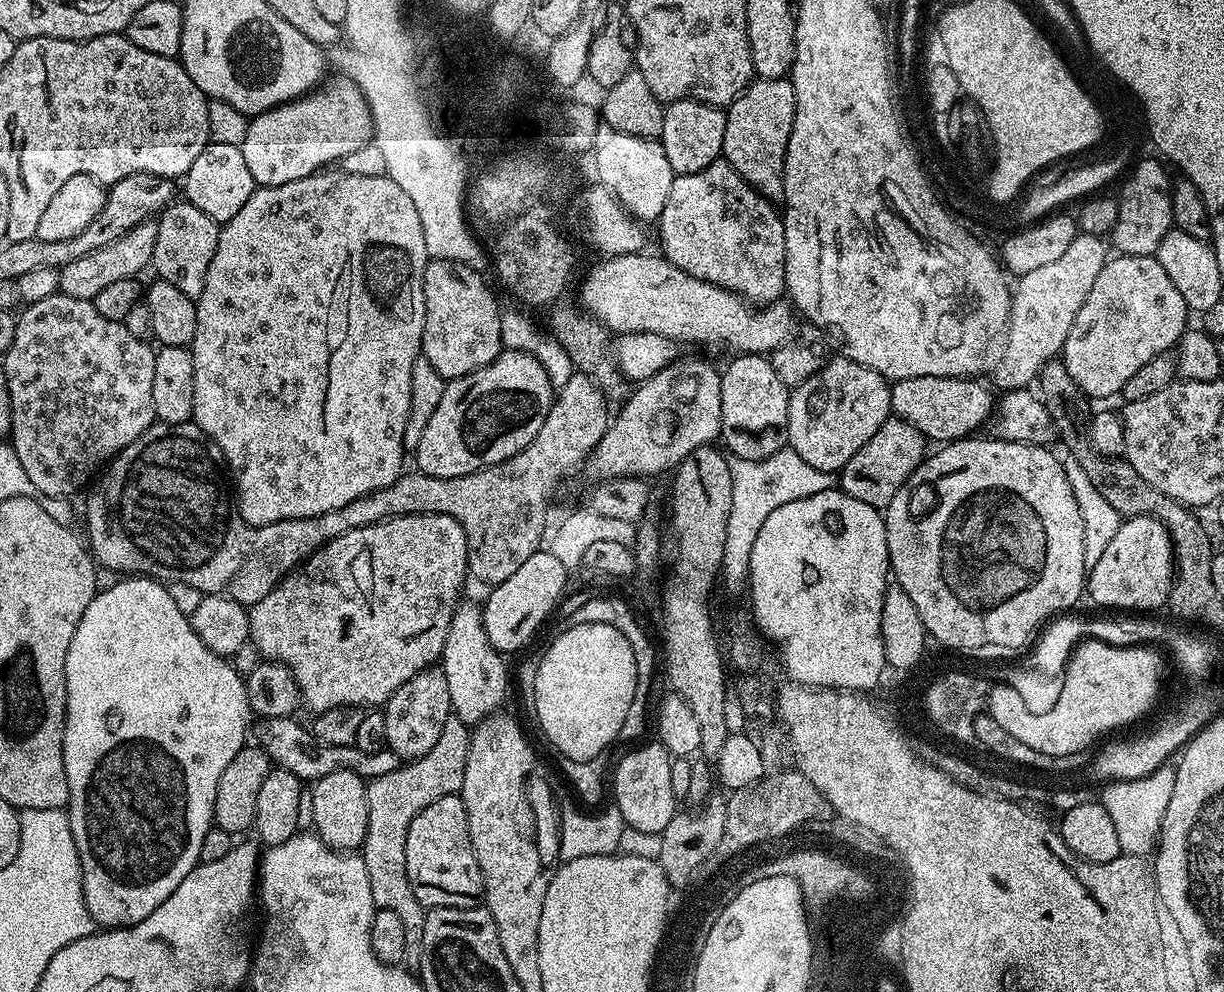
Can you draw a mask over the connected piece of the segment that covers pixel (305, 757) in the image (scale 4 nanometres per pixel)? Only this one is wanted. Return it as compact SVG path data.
M283 716L273 720L265 719L263 724L264 733L261 734L259 743L268 759L275 767L290 770L290 774L294 774L302 782L321 780L326 778L326 774L334 774L334 770L350 770L367 782L374 778L382 778L382 774L390 774L390 770L400 767L402 763L400 757L395 756L387 746L382 750L367 752L358 750L355 744L346 746L323 744L312 731L305 725L303 728L292 716Z

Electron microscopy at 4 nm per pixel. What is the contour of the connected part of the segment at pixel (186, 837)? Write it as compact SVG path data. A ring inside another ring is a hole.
M132 574L127 578L117 579L103 590L97 591L96 597L90 602L90 606L86 606L86 614L82 614L82 622L78 622L78 630L74 630L74 638L70 641L70 650L66 650L66 694L68 697L66 698L66 726L64 727L64 769L68 783L68 807L66 811L70 818L70 830L74 834L74 846L78 846L78 858L82 866L82 890L86 898L86 906L97 925L103 926L105 929L128 928L131 924L137 924L150 918L150 914L154 914L154 910L158 910L158 906L162 906L162 902L166 902L166 898L170 898L170 894L174 894L174 890L178 890L178 886L182 886L182 878L186 878L186 874L190 874L190 870L194 870L200 863L202 838L214 826L212 815L214 814L214 798L218 794L218 778L222 778L222 770L226 770L226 766L230 766L230 758L234 758L234 754L238 754L238 750L246 747L247 740L244 739L248 736L248 723L254 720L254 713L250 706L250 698L246 694L244 681L245 677L237 672L232 663L225 657L211 652L206 646L206 642L202 642L202 638L198 638L198 634L192 629L191 619L178 610L178 602L161 581Z

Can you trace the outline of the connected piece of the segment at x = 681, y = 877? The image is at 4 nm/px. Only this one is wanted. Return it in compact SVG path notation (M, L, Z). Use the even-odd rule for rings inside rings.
M718 794L711 795L698 809L690 810L694 812L679 811L670 820L670 824L666 826L666 830L659 833L658 841L660 840L660 842L658 844L656 859L662 866L663 873L666 874L666 878L671 887L678 890L685 889L693 881L703 863L713 854L716 846L720 844L722 833L725 830L726 804L727 799L723 795L721 797Z

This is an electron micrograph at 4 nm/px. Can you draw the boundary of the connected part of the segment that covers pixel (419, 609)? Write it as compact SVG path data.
M422 514L421 516L395 516L370 526L362 526L358 530L350 530L329 544L324 544L313 556L308 557L298 568L292 569L284 579L279 580L262 598L262 602L248 608L248 634L251 643L255 644L264 660L274 660L292 670L300 687L303 703L308 704L312 714L319 714L331 708L350 708L353 706L383 706L387 704L394 690L402 686L402 682L410 682L414 674L423 668L431 668L443 657L446 646L446 634L450 634L450 618L454 618L454 610L461 603L460 591L464 588L464 579L470 576L468 562L468 543L464 527L454 518L442 514Z

